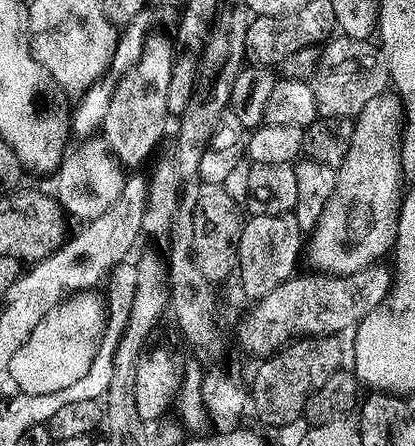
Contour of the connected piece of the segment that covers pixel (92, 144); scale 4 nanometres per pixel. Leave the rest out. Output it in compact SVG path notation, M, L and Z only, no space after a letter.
M101 139L88 141L76 153L70 153L63 156L62 164L56 170L58 178L54 181L52 193L65 212L67 209L78 223L85 223L104 215L104 211L116 203L122 190L124 173Z

